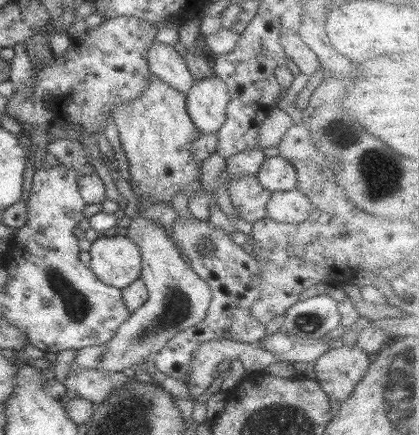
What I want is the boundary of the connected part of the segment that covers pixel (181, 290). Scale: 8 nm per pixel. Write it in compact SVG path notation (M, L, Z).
M141 216L132 219L127 237L141 250L140 279L144 281L148 292L147 302L129 316L107 343L80 349L71 365L122 372L133 364L139 366L143 360L152 358L181 330L189 329L205 319L212 301L211 289L187 267L164 229L159 221Z

